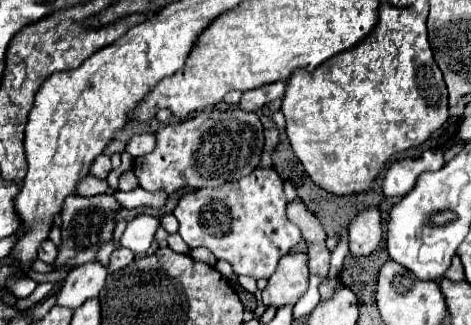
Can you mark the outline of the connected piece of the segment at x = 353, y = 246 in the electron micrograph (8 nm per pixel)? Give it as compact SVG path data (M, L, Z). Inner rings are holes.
M365 208L349 224L349 250L355 256L369 256L381 242L381 218L377 208Z

